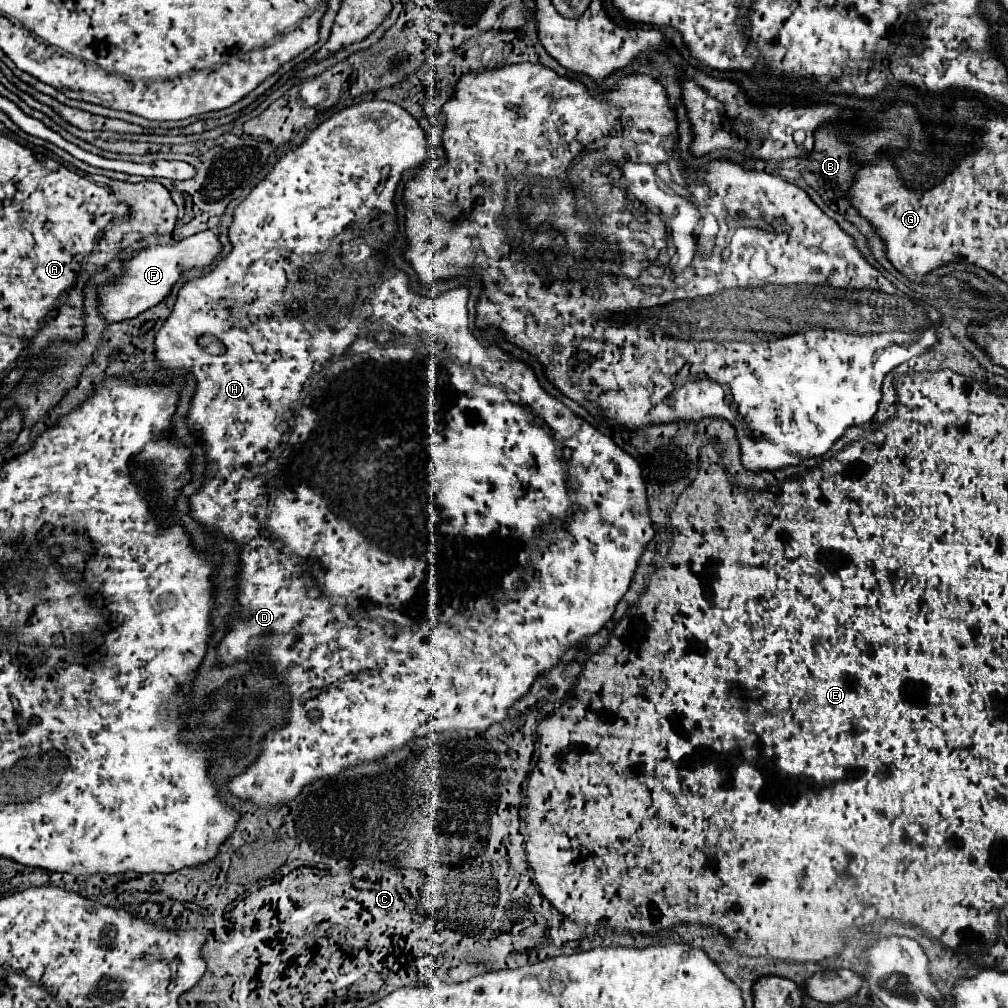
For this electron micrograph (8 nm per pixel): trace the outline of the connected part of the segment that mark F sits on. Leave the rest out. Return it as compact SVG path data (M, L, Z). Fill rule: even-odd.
M213 229L197 233L179 243L173 243L173 245L147 247L145 251L131 257L131 261L127 263L125 277L121 277L115 285L105 285L103 289L99 289L101 313L105 315L105 319L109 319L109 323L137 317L139 313L147 311L149 307L161 303L171 293L171 289L175 287L175 283L179 281L179 277L185 269L211 265L219 257L221 249L223 249L223 245L219 241L219 235Z

